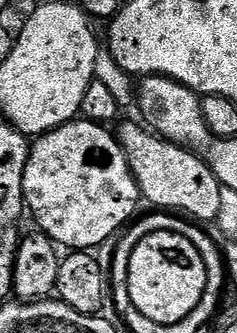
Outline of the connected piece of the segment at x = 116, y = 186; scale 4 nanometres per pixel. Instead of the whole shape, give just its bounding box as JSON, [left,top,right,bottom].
[24,120,142,252]

